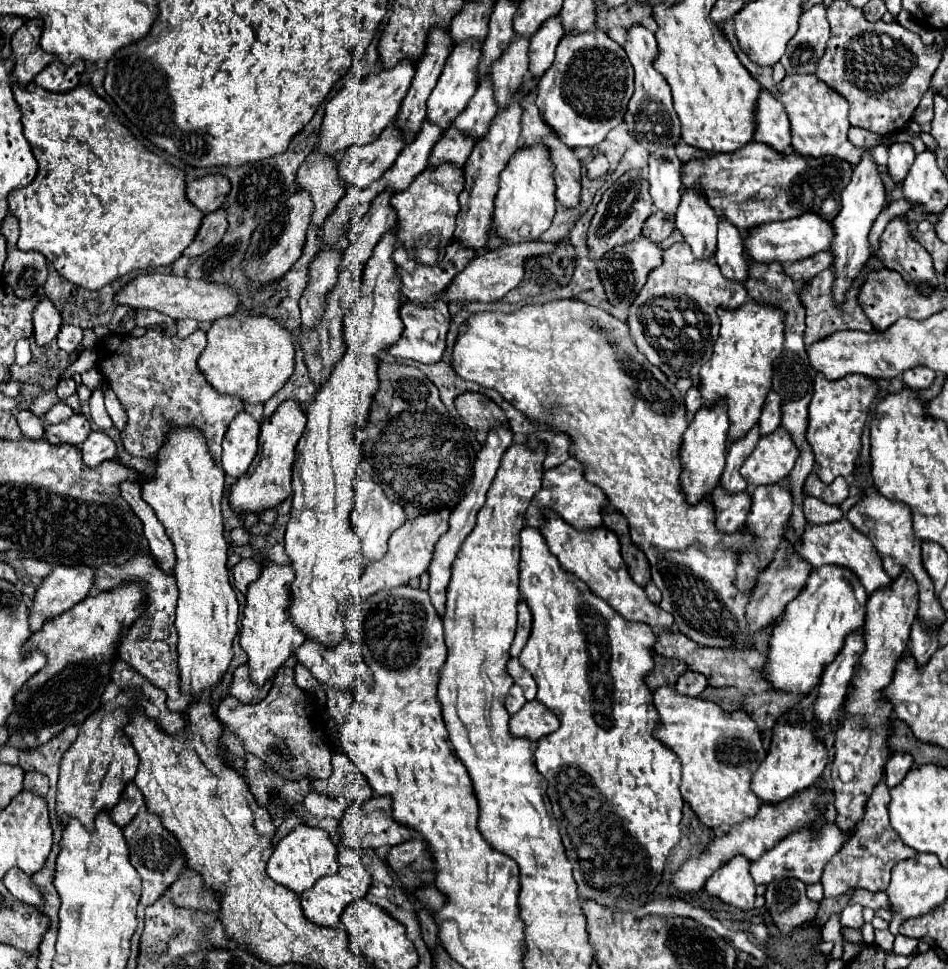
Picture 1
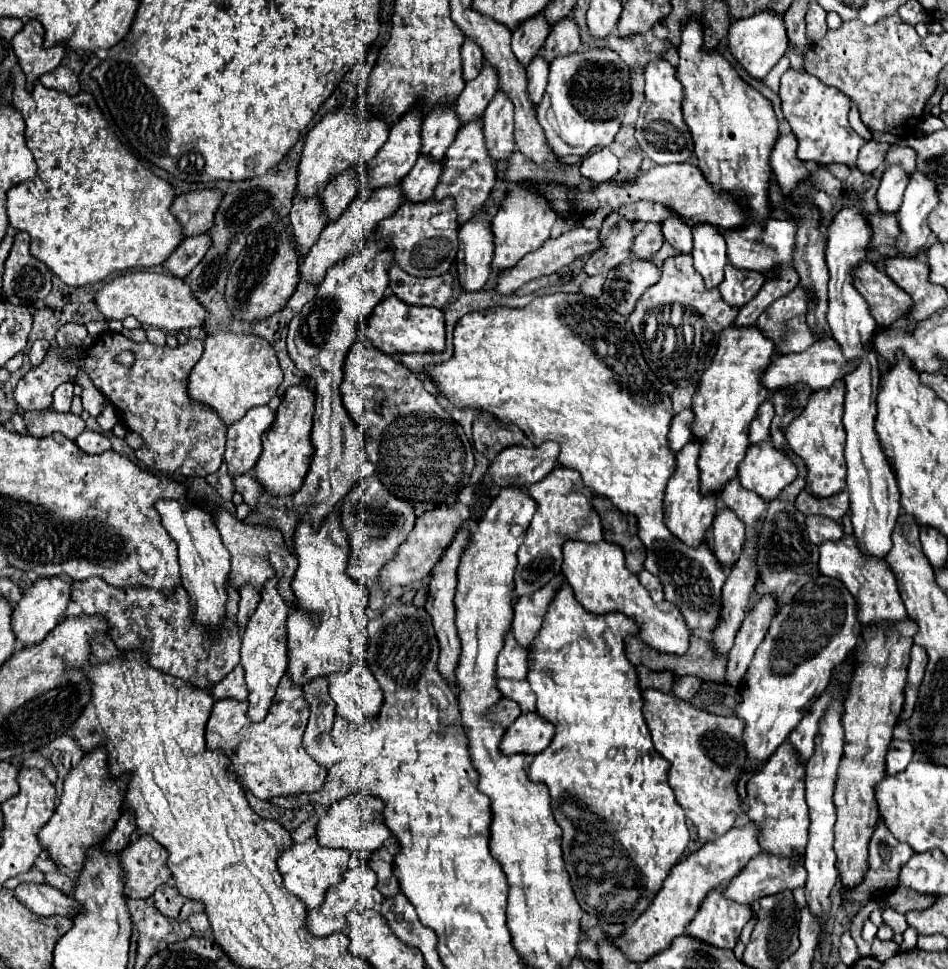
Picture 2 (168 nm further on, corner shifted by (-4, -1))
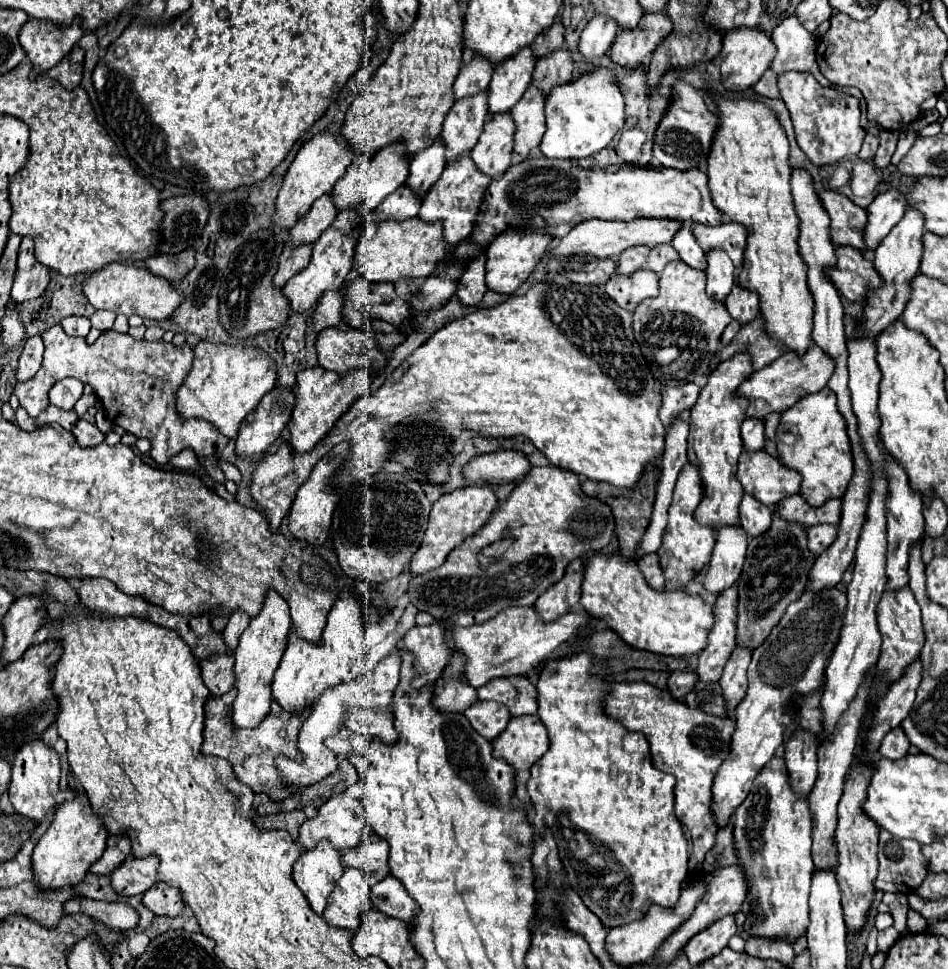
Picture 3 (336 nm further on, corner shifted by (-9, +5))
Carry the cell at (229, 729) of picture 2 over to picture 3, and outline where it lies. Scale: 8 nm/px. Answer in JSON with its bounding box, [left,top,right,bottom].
[205,689,313,799]

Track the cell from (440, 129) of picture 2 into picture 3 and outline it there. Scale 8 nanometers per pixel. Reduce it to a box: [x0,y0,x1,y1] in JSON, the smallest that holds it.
[405,137,445,195]

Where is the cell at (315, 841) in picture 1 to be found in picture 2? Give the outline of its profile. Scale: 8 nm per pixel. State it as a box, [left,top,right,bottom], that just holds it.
[278,837,348,909]

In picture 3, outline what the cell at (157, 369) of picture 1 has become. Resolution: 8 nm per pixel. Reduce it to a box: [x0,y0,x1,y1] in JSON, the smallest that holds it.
[15,325,229,463]

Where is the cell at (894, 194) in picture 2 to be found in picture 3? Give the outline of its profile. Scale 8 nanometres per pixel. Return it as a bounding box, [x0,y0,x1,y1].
[865,187,905,249]

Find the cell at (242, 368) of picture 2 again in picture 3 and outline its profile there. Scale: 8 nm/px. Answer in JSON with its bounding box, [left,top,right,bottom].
[177,341,277,437]

